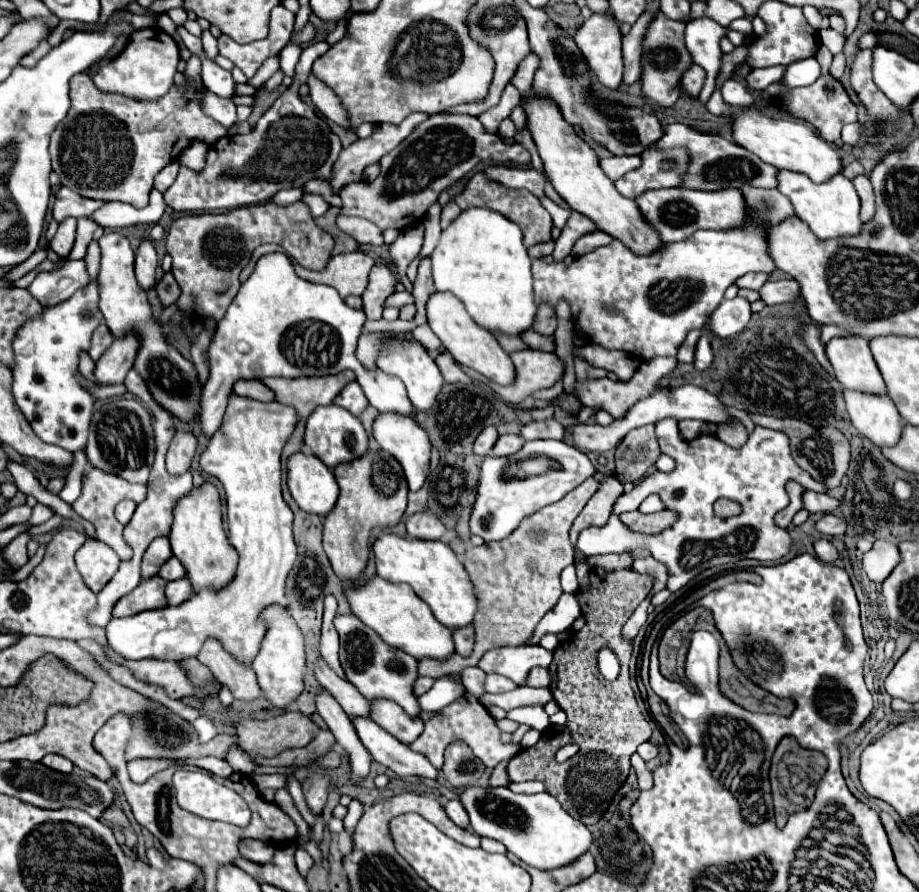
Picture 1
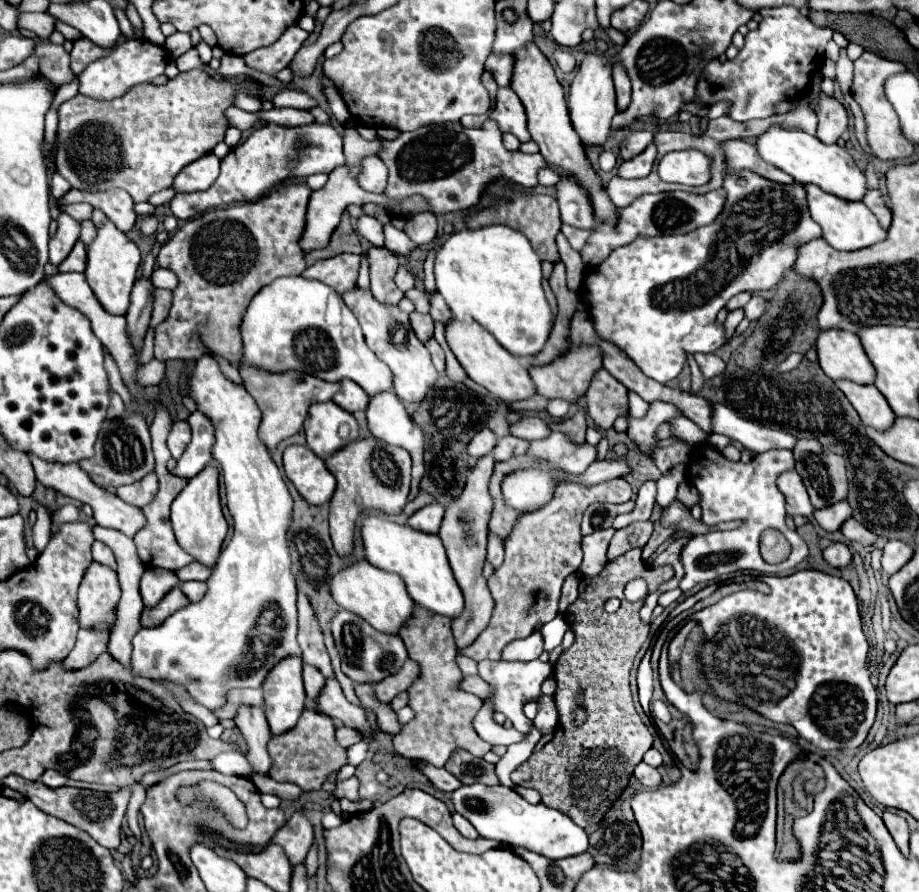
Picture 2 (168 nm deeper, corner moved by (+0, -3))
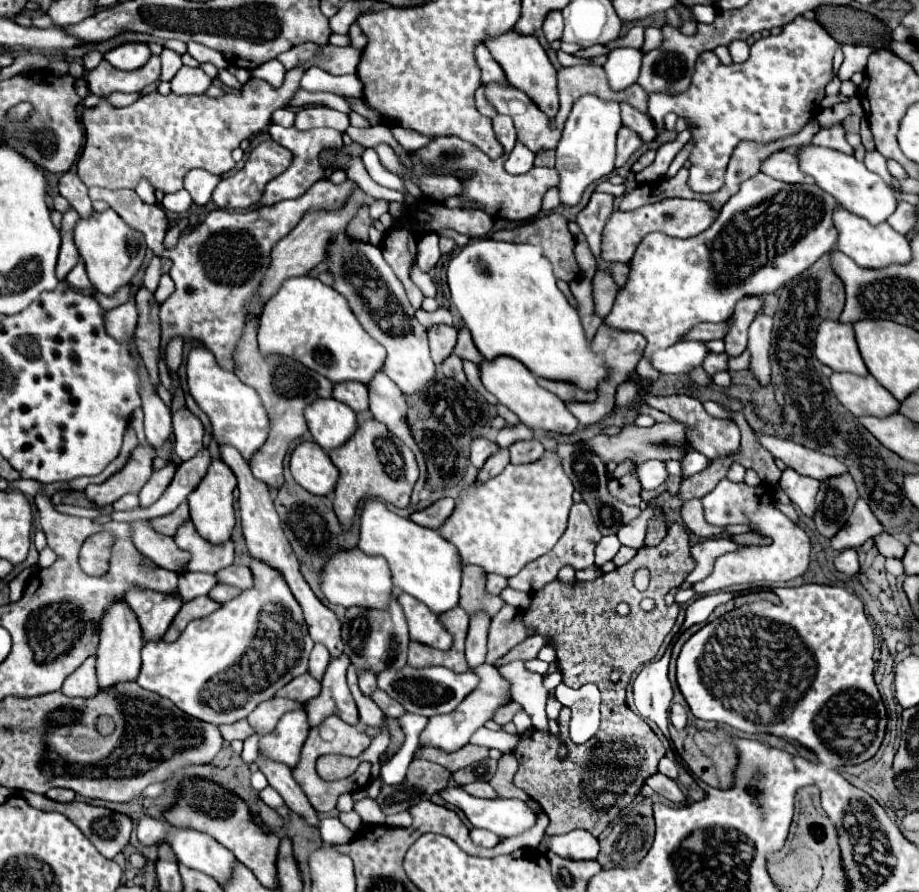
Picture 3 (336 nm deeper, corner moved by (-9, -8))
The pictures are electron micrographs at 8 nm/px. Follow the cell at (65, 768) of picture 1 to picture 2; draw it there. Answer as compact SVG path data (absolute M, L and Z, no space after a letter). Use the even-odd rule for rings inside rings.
M47 770L39 780L41 780L43 784L51 786L51 788L57 788L57 786L65 786L65 784L67 784L67 776L63 776L63 774L57 772L57 770Z

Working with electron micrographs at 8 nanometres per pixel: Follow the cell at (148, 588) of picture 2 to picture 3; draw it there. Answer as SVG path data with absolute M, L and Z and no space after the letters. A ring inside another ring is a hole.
M136 589L128 591L128 605L142 627L144 643L148 643L148 641L160 641L164 637L168 625L182 607L182 601L162 593Z

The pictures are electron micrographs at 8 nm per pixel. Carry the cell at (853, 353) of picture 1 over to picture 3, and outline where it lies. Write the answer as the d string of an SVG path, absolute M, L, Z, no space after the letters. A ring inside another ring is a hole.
M822 321L816 335L814 355L820 363L832 367L832 371L868 375L868 369L858 353L854 329L850 323Z

